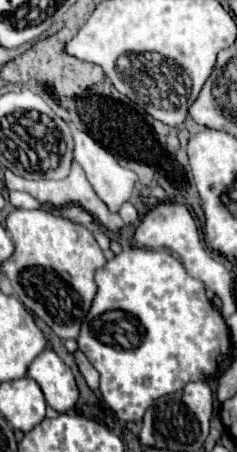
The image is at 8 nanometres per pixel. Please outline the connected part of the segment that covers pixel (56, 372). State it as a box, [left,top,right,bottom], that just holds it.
[28,350,78,412]

